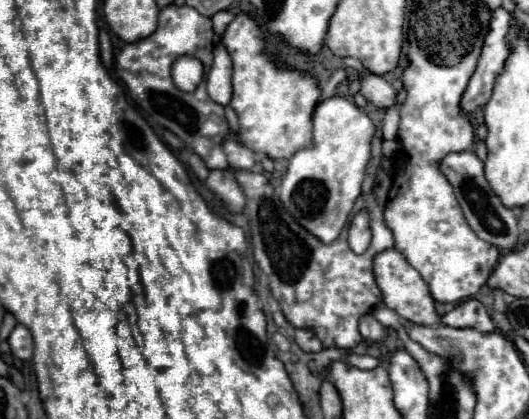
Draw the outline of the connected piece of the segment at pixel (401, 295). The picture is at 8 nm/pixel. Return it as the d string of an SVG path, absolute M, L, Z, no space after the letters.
M385 250L381 254L375 256L375 280L383 292L385 298L385 306L395 310L401 318L419 324L419 326L433 326L433 324L441 324L443 318L437 316L435 312L435 300L431 298L427 284L423 282L423 278L419 278L419 272L403 258L403 254L399 254L399 250Z

